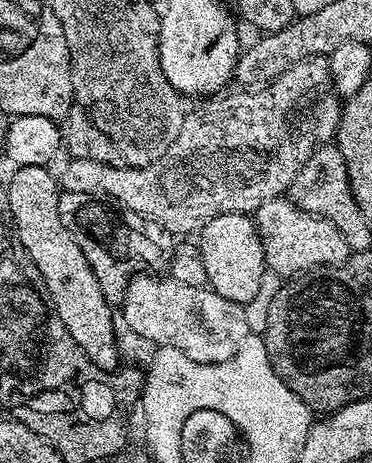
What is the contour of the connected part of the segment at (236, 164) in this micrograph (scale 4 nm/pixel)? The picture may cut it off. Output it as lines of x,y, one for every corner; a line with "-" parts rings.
327,57
304,58
300,62
293,62
292,67
282,76
278,76
273,82
267,83
259,88
248,88
244,94
228,94
223,96
212,96
201,104
197,110
189,109
184,115
182,128
178,128
178,136
174,140
172,147
157,162
143,168
133,168
128,164
113,164
112,162
99,162
98,160
82,160
72,158
64,166
64,171
59,171
58,185
61,191
73,194
82,192
83,194
95,194
97,196
107,196
113,203
121,202
133,214
141,214
143,218
149,218
152,222
162,224
162,228
169,230
173,236
192,236
200,231
214,216
223,214
246,214
251,215
259,206
266,204
266,200
279,198
292,187
294,176
310,160
310,156
319,146
331,143
336,137
336,129
340,123
340,111
342,109
341,95
337,94
332,85
332,73
328,67

